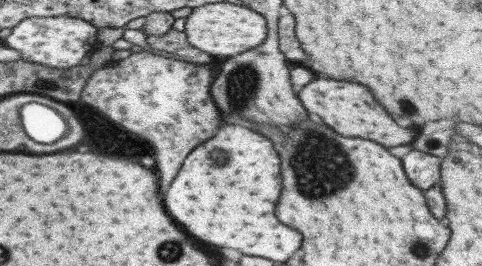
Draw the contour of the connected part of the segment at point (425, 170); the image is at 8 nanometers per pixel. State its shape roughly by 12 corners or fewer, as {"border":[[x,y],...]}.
{"border":[[412,149],[401,158],[423,191],[440,182],[441,158]]}

